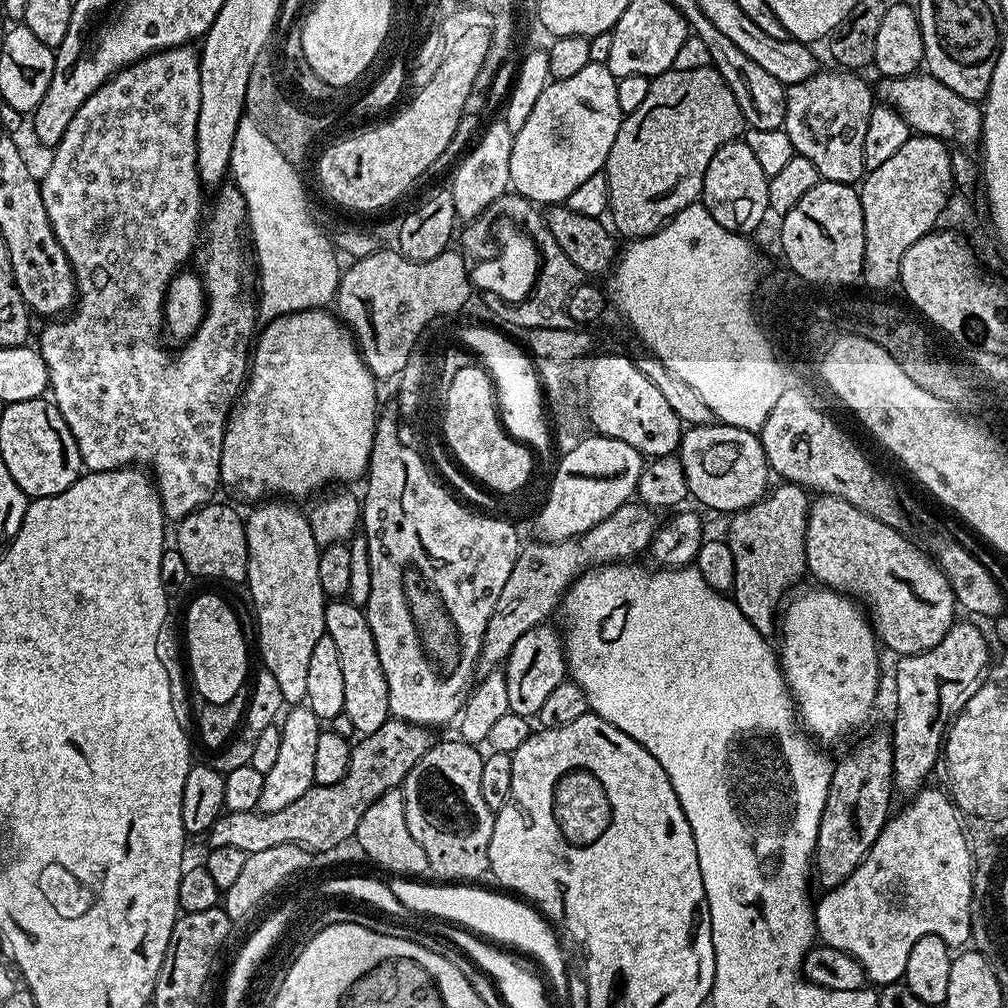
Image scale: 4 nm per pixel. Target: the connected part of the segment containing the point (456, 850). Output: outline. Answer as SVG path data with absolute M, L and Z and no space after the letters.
M459 738L433 743L432 749L408 771L402 785L406 826L414 834L414 842L426 850L431 875L444 882L476 882L489 871L490 834L494 834L496 818L494 810L486 806L486 798L482 798L484 756L480 751L477 745Z

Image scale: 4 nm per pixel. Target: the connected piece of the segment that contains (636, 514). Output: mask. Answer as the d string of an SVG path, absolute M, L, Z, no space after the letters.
M629 502L623 504L618 510L614 510L614 514L610 514L610 518L598 522L598 526L586 530L582 535L577 536L575 540L554 540L549 542L537 539L536 544L525 543L514 562L514 570L510 570L510 578L506 578L506 586L502 586L502 594L498 594L494 614L490 614L490 622L486 624L486 634L482 638L480 661L476 664L477 673L480 676L485 676L497 671L501 664L508 659L510 650L514 650L514 642L518 642L518 638L522 638L522 634L526 634L526 630L545 623L549 619L548 615L555 608L557 611L564 593L582 573L593 566L629 561L631 558L636 558L636 555L643 548L645 551L662 527L660 516L661 513L657 509L649 508L643 502Z

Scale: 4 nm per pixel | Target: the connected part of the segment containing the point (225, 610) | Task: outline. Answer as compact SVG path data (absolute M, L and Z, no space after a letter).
M200 596L184 616L184 632L188 635L188 668L201 701L204 704L230 702L234 694L242 691L250 676L248 644L235 610L220 596Z

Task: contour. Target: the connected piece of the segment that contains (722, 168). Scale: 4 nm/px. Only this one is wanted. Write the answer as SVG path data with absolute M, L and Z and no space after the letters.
M737 138L723 144L714 158L710 158L710 166L706 166L702 203L710 210L718 226L726 226L726 230L741 234L752 234L763 222L764 215L769 215L768 176L762 166L758 166L750 146L746 146L743 139Z

